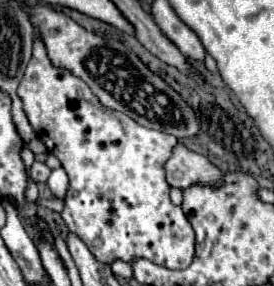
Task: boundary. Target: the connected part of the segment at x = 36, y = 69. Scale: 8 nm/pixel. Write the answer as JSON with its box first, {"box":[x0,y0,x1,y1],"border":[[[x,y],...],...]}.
{"box":[17,31,195,269],"border":[[[39,31],[35,33],[33,57],[19,83],[17,95],[23,101],[23,109],[33,131],[45,143],[47,151],[61,161],[69,175],[65,209],[61,213],[63,221],[69,231],[89,247],[97,261],[113,263],[115,259],[121,259],[129,263],[129,259],[145,257],[167,269],[189,267],[195,255],[195,233],[181,207],[171,203],[169,183],[165,181],[163,169],[165,159],[169,159],[169,151],[177,145],[177,137],[157,129],[147,129],[115,109],[105,109],[85,81],[49,61]]]}

